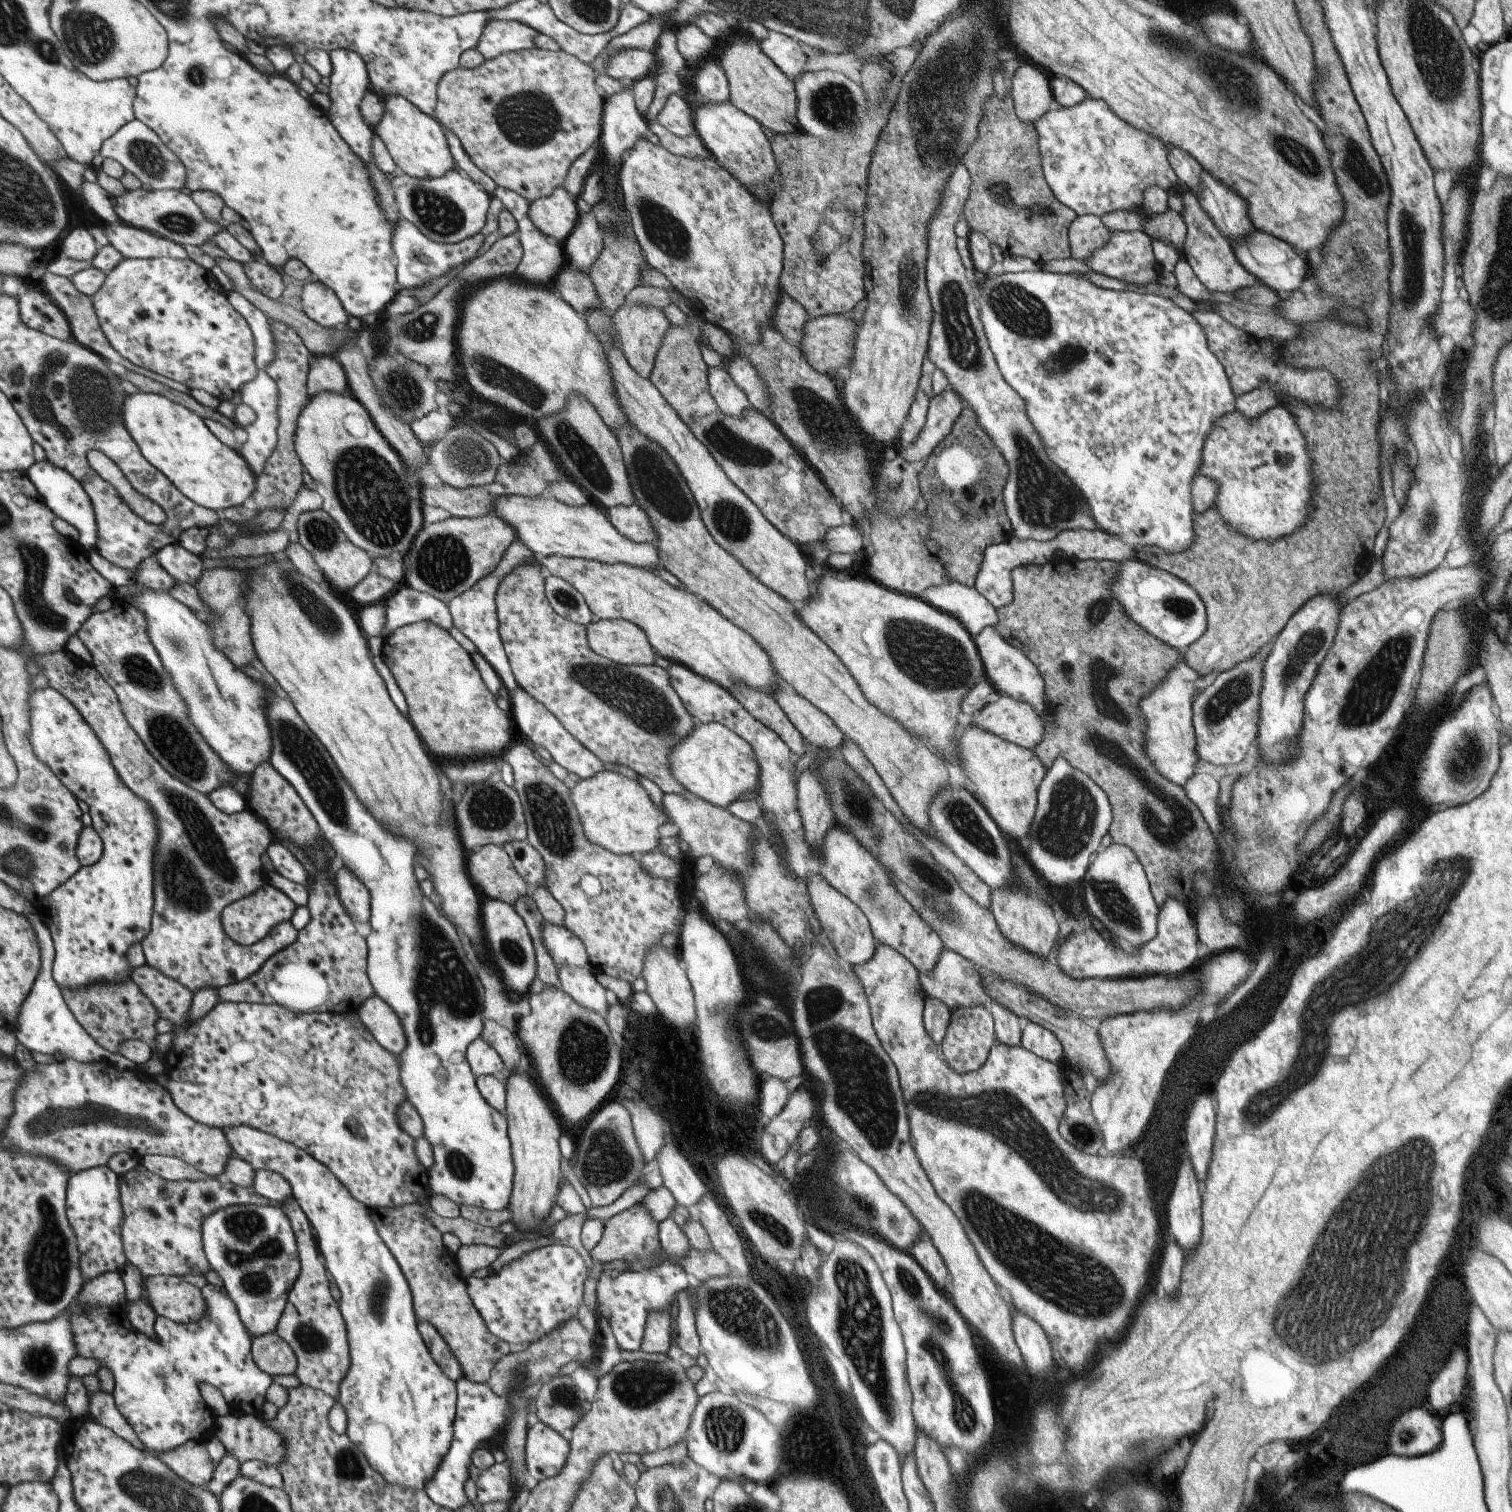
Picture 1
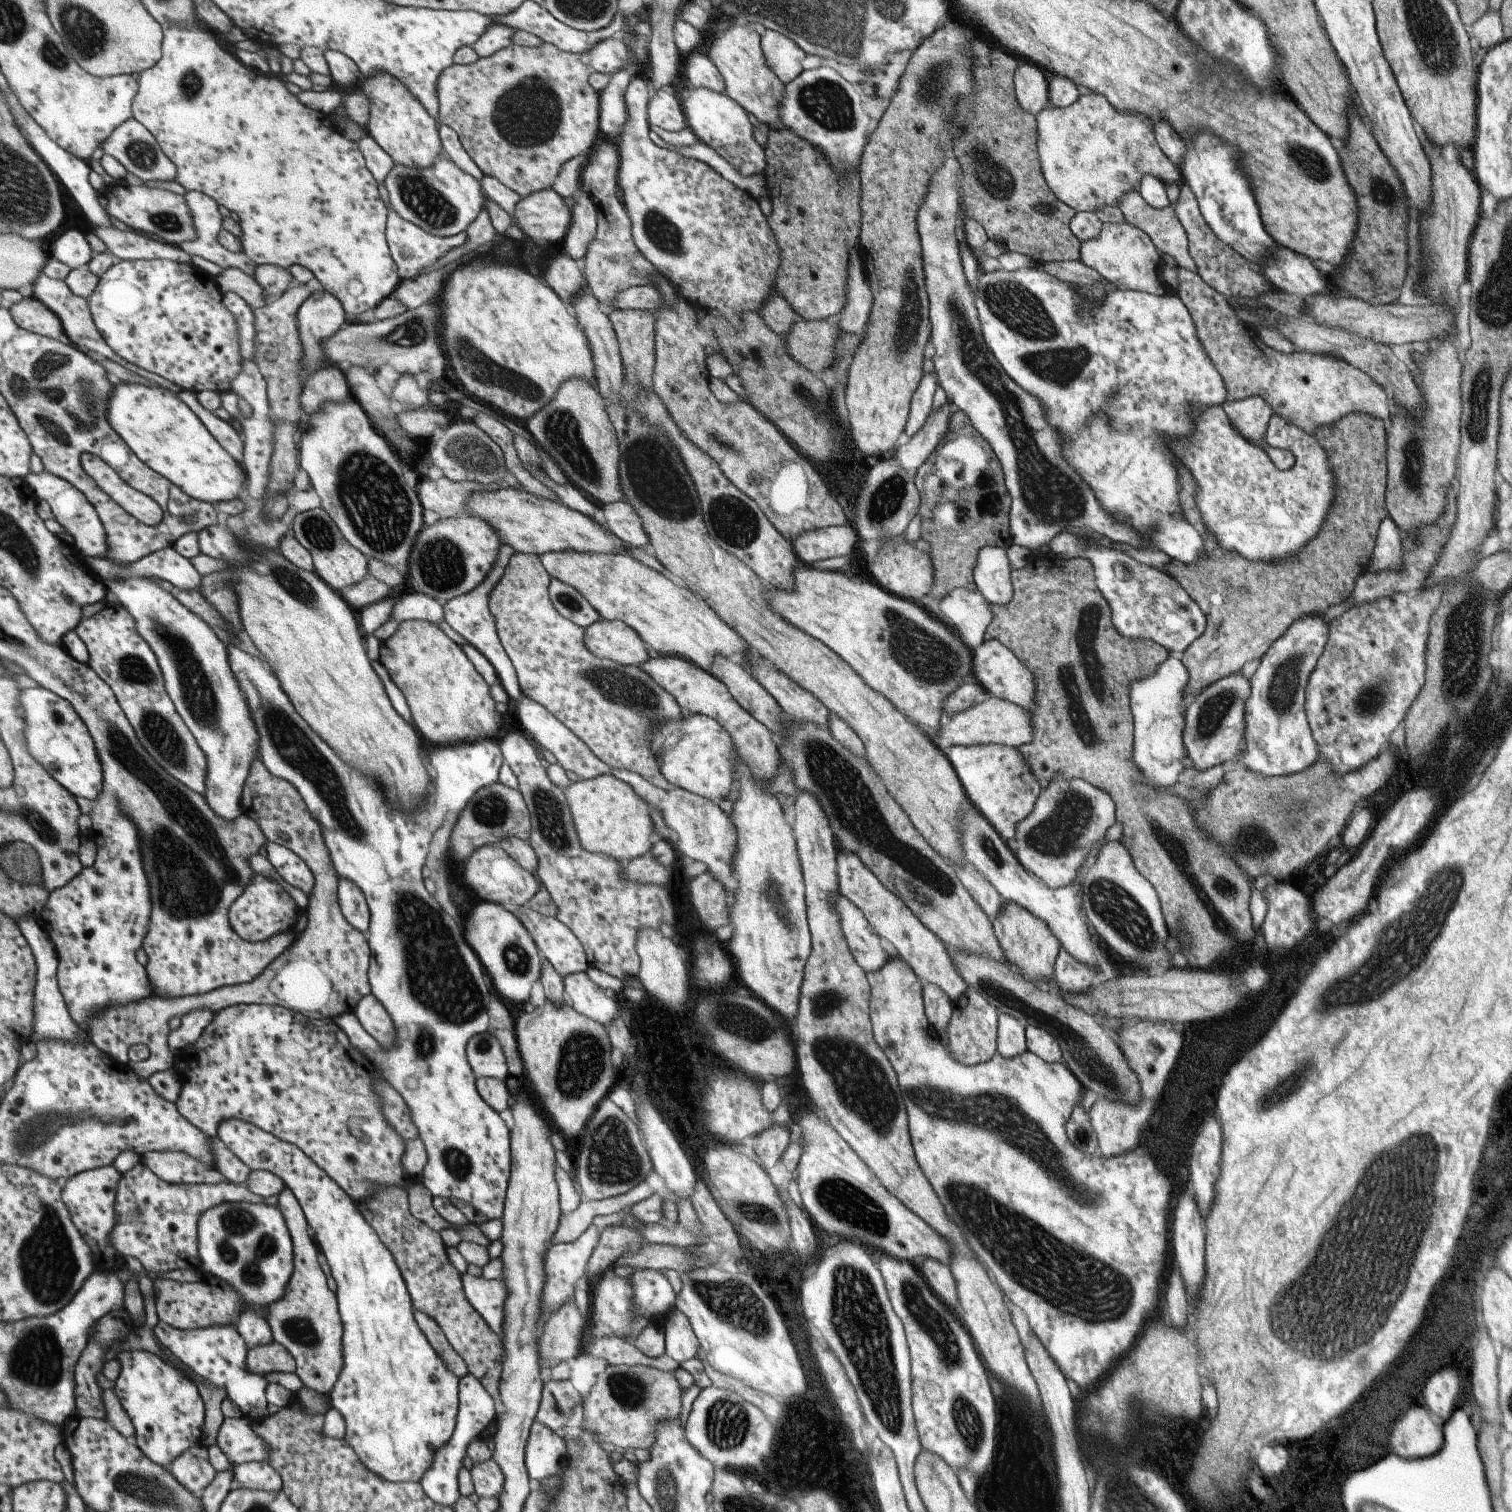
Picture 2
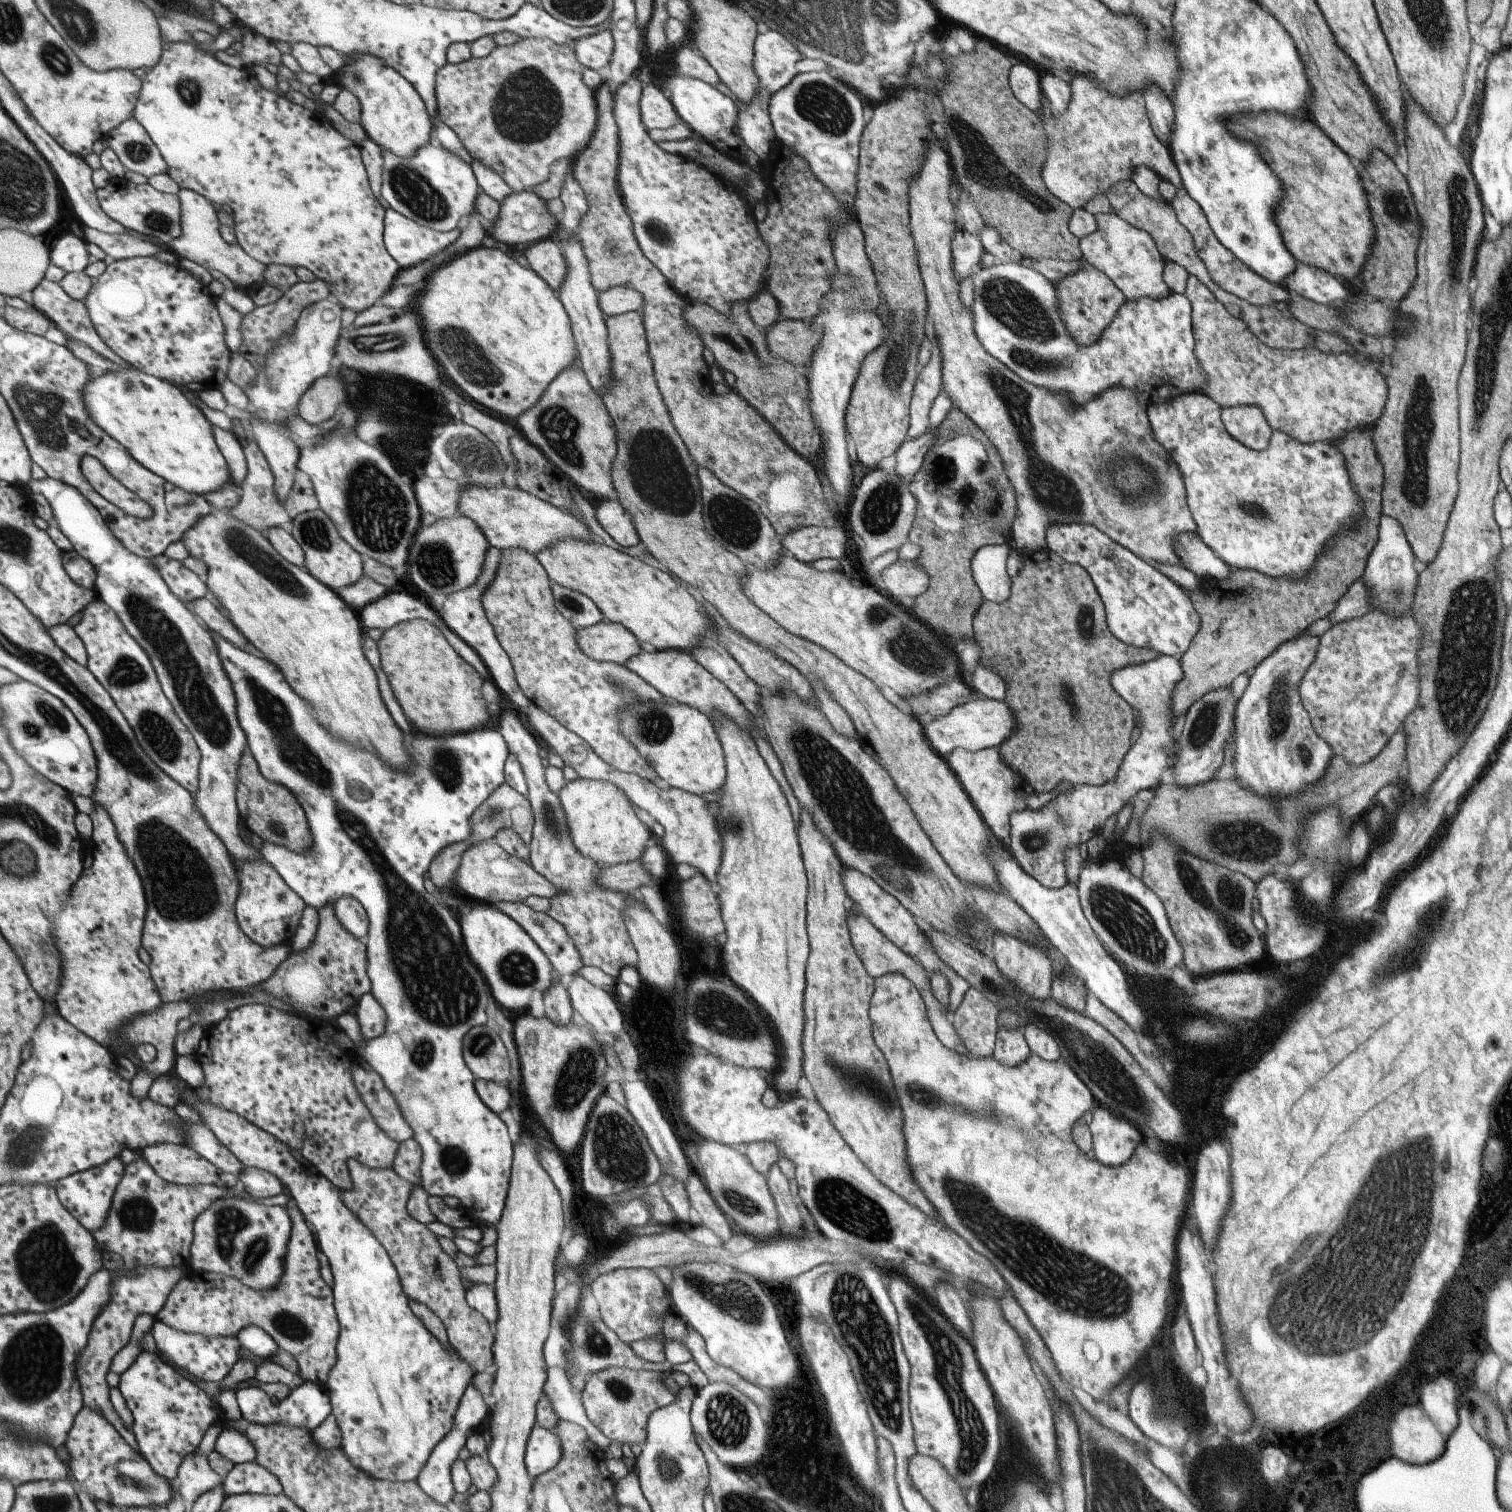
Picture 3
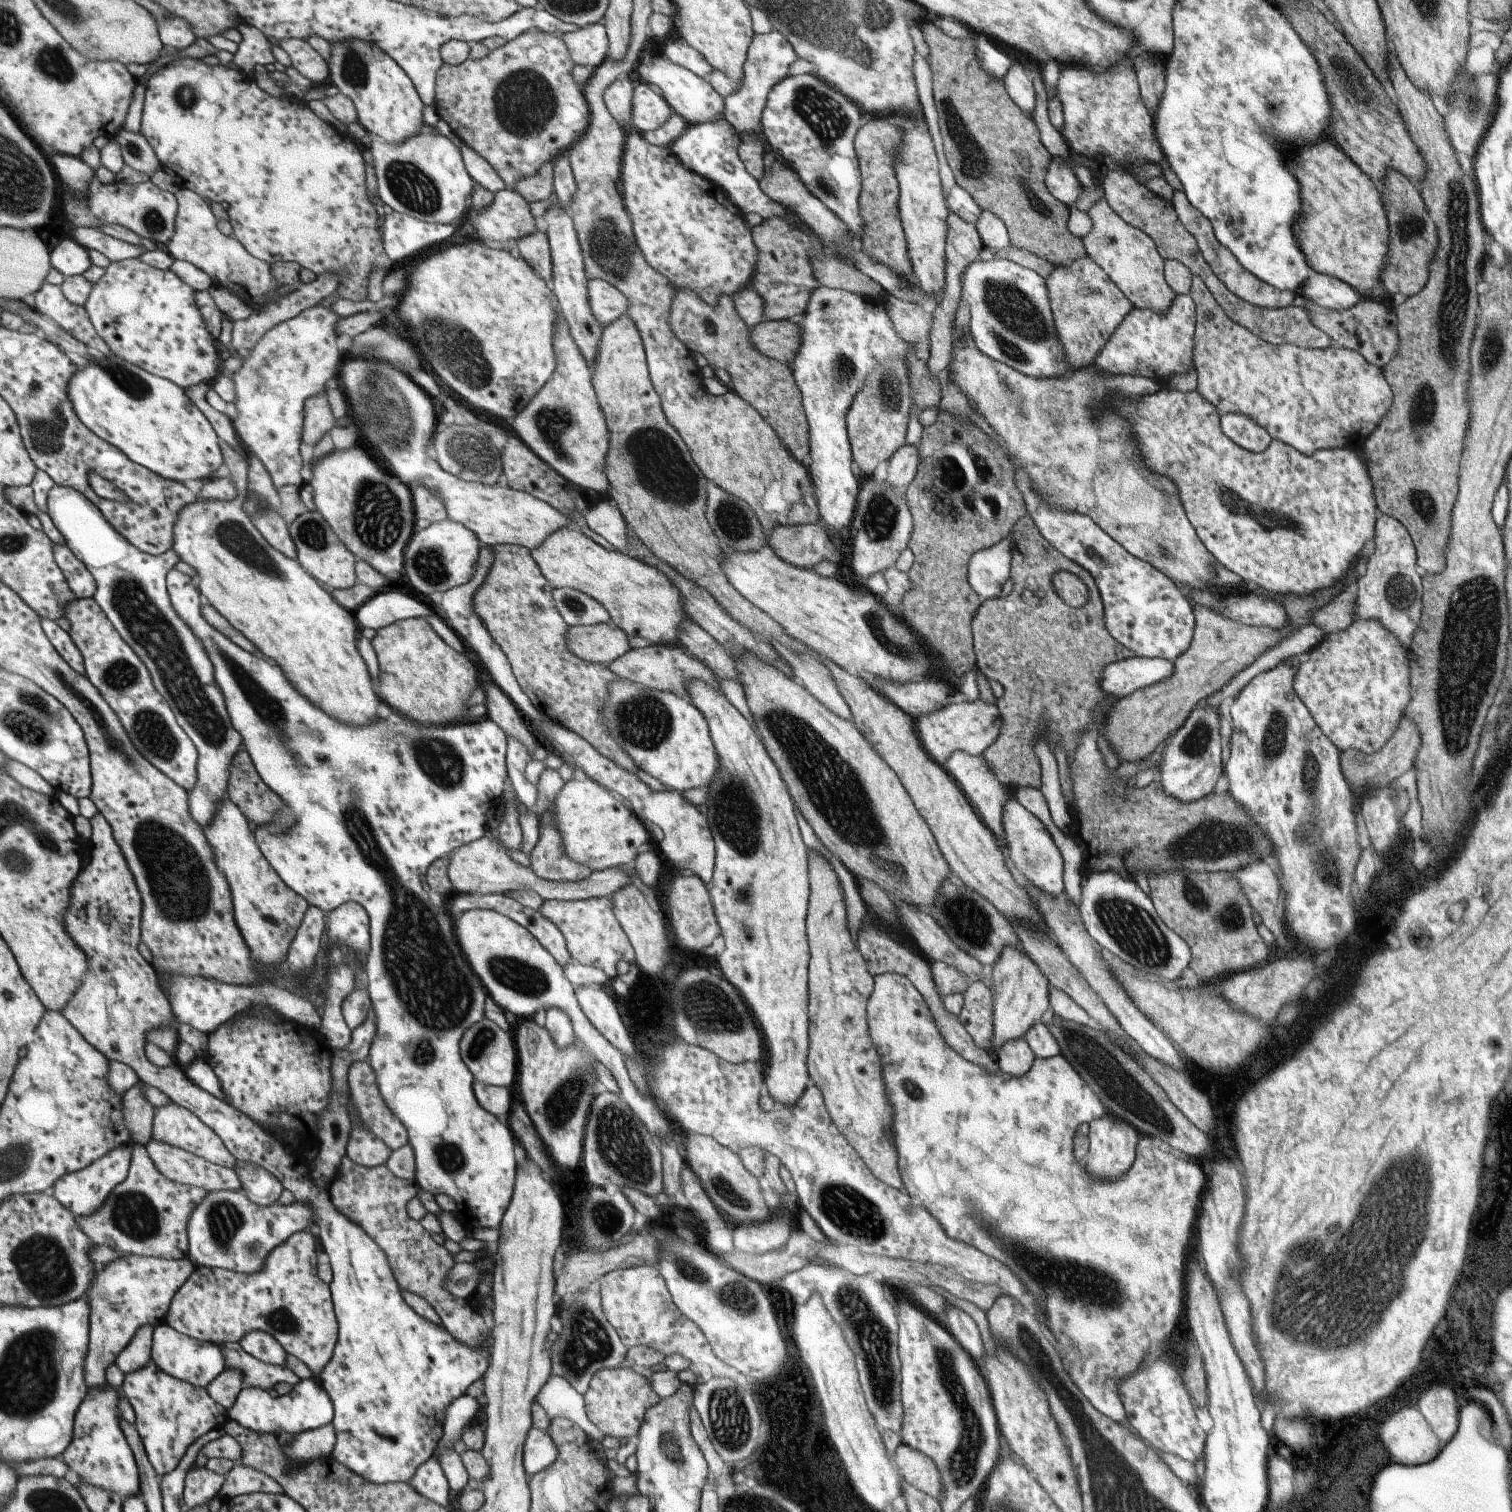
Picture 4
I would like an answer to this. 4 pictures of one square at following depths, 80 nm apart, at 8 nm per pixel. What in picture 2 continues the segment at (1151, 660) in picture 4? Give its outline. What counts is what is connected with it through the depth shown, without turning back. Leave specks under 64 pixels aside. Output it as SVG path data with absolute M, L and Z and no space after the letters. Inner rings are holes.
M1169 655L1151 676L1130 685L1128 701L1134 728L1132 757L1150 785L1171 786L1189 773L1181 764L1186 756L1185 744L1182 742L1184 710L1181 710L1181 702L1187 683L1188 670L1183 666L1180 657ZM1057 771L1046 787L1040 790L1033 810L1017 824L1014 836L1016 846L1012 851L1019 864L1028 873L1034 874L1045 886L1050 889L1066 887L1074 881L1092 846L1104 838L1107 828L1116 822L1114 812L1113 801L1106 792L1080 778L1064 779Z

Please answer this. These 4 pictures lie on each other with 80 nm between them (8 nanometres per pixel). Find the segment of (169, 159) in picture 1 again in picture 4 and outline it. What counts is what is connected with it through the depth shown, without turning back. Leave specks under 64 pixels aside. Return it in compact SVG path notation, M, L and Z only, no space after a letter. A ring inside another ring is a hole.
M123 126L115 140L121 147L126 164L131 168L148 175L164 168L156 150L142 132L130 131Z

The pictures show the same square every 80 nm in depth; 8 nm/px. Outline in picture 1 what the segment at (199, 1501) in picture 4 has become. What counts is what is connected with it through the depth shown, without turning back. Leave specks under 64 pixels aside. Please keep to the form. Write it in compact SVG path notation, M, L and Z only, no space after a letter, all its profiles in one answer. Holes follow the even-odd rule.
M190 1440L177 1448L156 1454L179 1476L197 1486L207 1486L216 1472L216 1462L209 1454L207 1441Z

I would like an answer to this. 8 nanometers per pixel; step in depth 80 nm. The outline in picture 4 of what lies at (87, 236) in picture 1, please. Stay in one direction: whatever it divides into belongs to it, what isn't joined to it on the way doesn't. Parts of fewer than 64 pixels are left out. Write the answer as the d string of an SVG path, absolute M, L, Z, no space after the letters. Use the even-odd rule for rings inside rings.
M68 237L51 248L52 266L65 276L84 275L93 266L89 252L79 241Z

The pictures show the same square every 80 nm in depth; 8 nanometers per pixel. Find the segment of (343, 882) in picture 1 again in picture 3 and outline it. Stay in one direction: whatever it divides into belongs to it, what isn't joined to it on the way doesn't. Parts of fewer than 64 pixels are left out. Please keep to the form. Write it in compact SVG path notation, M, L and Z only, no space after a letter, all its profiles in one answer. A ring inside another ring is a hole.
M345 895L336 902L335 908L345 928L365 942L369 934L369 915L364 904L354 896Z

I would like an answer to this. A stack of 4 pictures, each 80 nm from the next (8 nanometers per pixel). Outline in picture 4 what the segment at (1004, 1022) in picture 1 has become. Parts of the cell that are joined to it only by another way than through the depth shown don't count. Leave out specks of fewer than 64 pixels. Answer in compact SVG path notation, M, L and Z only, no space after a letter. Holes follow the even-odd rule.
M1024 1039L1005 1041L994 1055L999 1070L1011 1076L1025 1074L1035 1058Z

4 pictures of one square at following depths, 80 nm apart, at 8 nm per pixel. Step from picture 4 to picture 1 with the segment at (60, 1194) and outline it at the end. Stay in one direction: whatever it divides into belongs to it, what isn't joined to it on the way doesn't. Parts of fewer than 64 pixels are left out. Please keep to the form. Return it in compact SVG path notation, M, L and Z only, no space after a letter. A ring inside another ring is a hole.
M107 1165L73 1174L68 1182L67 1210L79 1241L84 1286L104 1273L122 1271L128 1263L128 1257L122 1237L126 1214L121 1200L120 1175Z

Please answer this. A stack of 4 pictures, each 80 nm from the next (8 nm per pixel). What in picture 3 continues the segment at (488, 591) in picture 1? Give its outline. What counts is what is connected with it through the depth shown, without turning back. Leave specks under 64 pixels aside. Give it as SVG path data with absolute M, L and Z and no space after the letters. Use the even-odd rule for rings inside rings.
M491 546L482 576L469 589L449 595L442 609L439 611L439 615L453 633L457 634L467 645L477 652L485 666L487 666L487 670L489 670L489 674L491 674L491 678L495 686L500 690L500 693L509 696L511 702L519 708L520 712L525 714L526 706L529 703L528 697L524 695L523 690L516 683L515 669L512 667L507 654L505 654L504 645L497 638L496 629L491 624L484 607L484 602L482 601L485 591L488 590L496 578L502 558L503 549Z

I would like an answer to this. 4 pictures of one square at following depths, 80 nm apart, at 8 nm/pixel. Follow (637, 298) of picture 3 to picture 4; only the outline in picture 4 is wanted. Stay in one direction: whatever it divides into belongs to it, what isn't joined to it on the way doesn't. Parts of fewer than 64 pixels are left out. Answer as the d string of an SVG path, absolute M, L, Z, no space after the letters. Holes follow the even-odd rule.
M587 279L588 305L602 328L626 312L628 300L611 283L599 279Z

